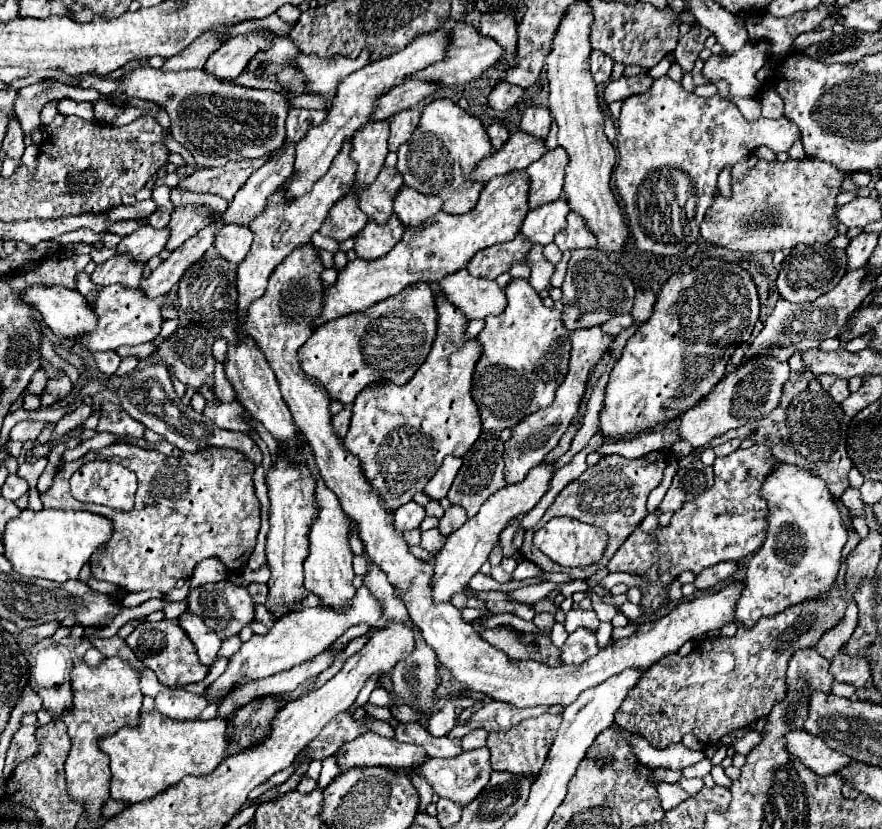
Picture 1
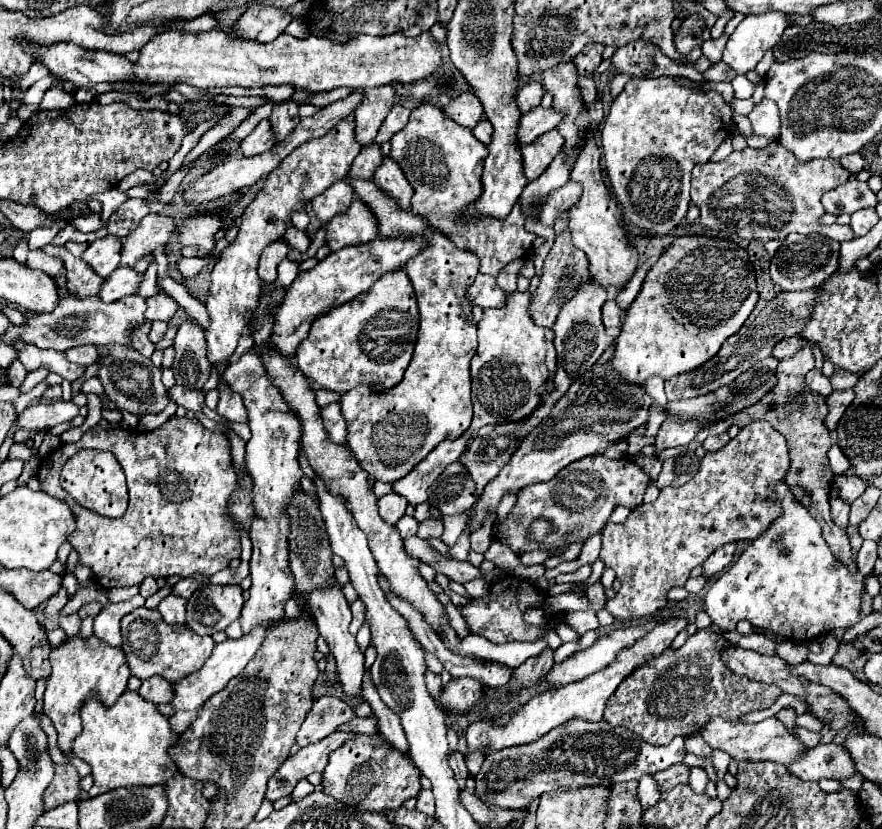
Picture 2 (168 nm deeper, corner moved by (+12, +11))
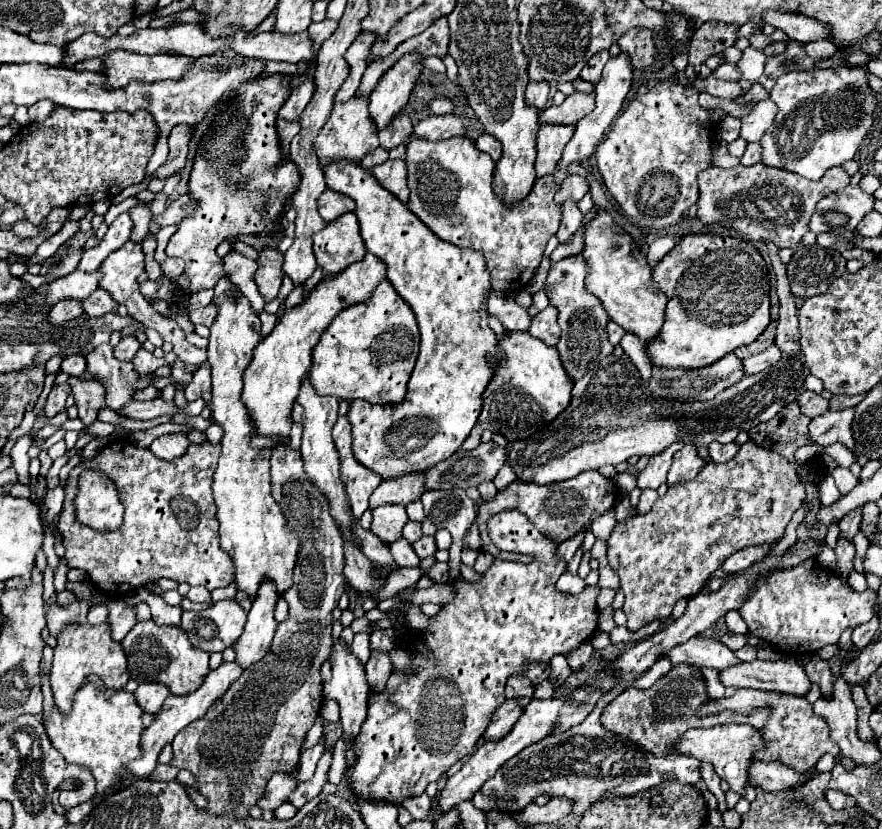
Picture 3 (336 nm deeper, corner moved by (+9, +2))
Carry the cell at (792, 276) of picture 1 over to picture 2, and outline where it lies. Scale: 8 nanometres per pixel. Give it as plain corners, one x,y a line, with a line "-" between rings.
791,233
771,259
771,279
783,291
813,289
821,285
827,277
831,277
837,269
839,269
839,243
825,237
823,233
811,235

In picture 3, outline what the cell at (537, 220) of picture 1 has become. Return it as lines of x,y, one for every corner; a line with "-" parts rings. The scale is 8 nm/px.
620,54
620,56
616,56
616,58
610,58
610,62
604,66
604,72
602,72
600,82
596,84
596,106
594,106
594,110
592,110
588,116
584,116
584,118
576,124
574,136
572,136
572,140
566,144
566,148
564,148
564,152
562,152
562,158
560,158
558,166
556,166
554,182
556,182
558,186
564,182
564,178
570,176
570,172
568,172
570,164
578,164
578,166
580,166
582,160
586,160
586,158
590,158
590,156
594,154
598,142
602,140
602,136
604,136
606,130
610,128
612,120
614,120
616,114
620,112
622,102
624,102
624,98
626,98
630,86
632,86
632,66
630,66
630,62
628,62
628,56
626,56
626,54

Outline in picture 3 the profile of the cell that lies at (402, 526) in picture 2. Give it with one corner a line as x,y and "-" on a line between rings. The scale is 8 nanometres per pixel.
408,522
404,526
404,534
402,534
410,544
416,542
420,536
422,536
422,530
420,530
420,522

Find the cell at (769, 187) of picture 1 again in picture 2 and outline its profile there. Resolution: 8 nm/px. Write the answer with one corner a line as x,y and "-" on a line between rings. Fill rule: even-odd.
779,141
769,143
765,149
743,149
733,151
723,161
707,161
693,167
693,179
691,179
691,201
701,211
701,225
707,229
721,231
725,235
733,237
749,237
749,239
785,239
789,233
813,233
819,231
827,235
829,239
835,239
839,243
855,239
855,233
847,225
819,225
819,217
823,215
821,195
849,179
849,171
841,167
837,159
813,159
809,163
801,163
789,153
-
749,209
749,217
737,217
743,215

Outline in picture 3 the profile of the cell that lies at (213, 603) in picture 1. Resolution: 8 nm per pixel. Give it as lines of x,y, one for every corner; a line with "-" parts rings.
220,600
204,610
182,614
182,628
190,642
204,652
222,652
232,646
246,624
246,610
236,600

